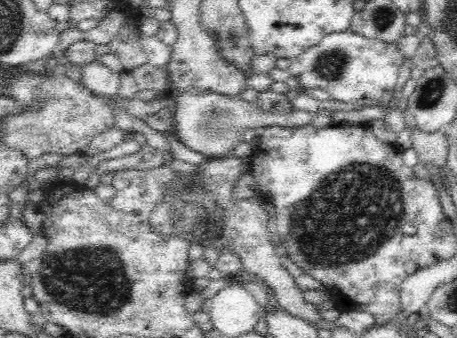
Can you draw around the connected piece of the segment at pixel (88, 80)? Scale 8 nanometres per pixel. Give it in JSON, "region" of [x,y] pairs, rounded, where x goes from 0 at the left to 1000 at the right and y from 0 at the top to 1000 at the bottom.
{"region":[[[206,180],[179,198],[179,222],[179,251],[208,281],[232,290],[254,284],[265,225],[256,213]]]}

